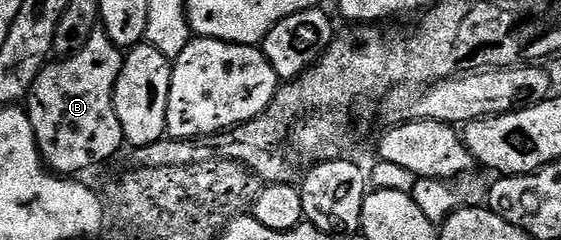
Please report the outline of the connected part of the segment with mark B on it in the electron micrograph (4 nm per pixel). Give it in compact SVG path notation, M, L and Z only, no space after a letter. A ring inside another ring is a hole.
M97 29L77 54L48 62L37 77L25 100L25 110L33 125L39 156L50 170L75 177L78 171L87 171L119 155L125 140L115 112L115 82L123 57L124 52L102 29Z

